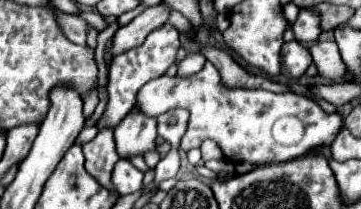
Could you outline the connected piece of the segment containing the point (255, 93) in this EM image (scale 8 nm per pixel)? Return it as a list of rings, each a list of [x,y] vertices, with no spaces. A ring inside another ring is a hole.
[[[206,62],[204,68],[188,78],[168,78],[160,76],[144,84],[136,96],[136,108],[148,116],[156,118],[172,108],[186,108],[190,112],[190,139],[183,138],[180,149],[200,148],[200,144],[210,138],[224,152],[230,162],[250,162],[254,166],[288,162],[304,156],[316,146],[332,144],[332,138],[344,126],[338,112],[324,112],[314,100],[286,92],[274,94],[264,90],[230,90],[220,84],[220,74]]]

